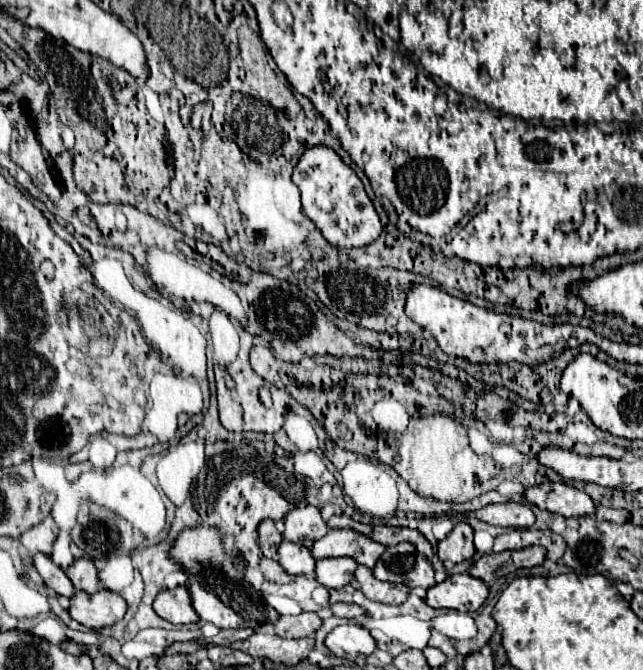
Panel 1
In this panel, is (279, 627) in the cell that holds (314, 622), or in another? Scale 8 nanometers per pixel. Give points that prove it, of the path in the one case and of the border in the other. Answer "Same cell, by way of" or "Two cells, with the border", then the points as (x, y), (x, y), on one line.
Same cell, by way of (296, 625)

